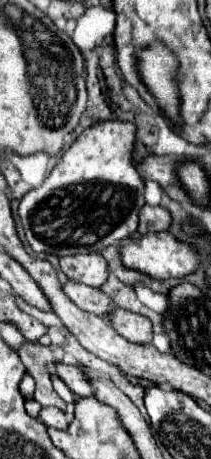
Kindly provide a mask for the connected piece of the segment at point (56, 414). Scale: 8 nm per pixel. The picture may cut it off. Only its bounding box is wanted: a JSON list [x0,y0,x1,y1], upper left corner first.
[38,408,70,430]

